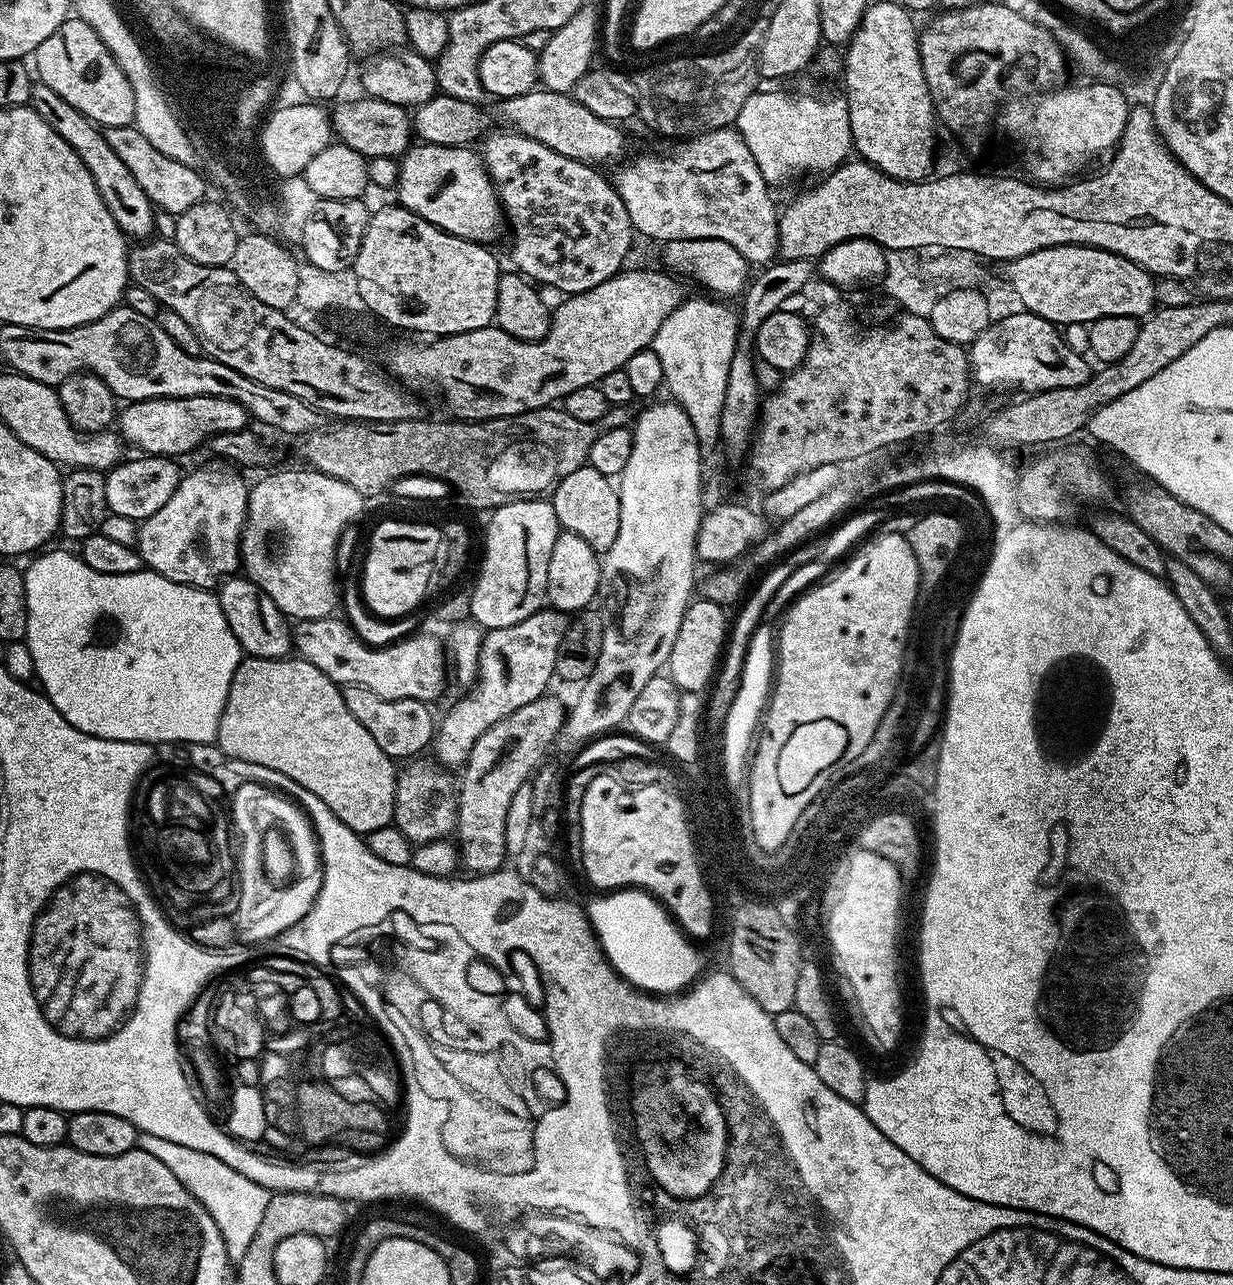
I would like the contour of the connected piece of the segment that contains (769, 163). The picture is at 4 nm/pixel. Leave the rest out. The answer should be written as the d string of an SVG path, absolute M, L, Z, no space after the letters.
M758 90L746 98L736 124L748 128L746 139L762 178L770 186L792 180L803 172L827 174L839 168L853 151L847 95L787 96L784 92Z

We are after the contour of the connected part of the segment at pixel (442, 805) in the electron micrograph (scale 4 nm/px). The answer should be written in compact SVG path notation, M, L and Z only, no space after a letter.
M416 758L411 762L405 763L403 765L405 768L401 767L396 777L394 826L409 842L411 842L411 844L413 844L413 846L451 837L456 826L456 798L458 795L457 781L455 784L455 782L448 777L451 775L449 775L447 771L441 770L437 767L431 759L429 759L430 761L424 759L425 758Z

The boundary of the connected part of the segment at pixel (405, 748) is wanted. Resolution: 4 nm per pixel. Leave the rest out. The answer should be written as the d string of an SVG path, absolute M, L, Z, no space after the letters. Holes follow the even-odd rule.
M347 685L343 689L346 710L366 726L374 742L382 746L382 750L387 756L392 757L393 761L400 762L405 758L416 758L421 755L424 747L431 745L434 740L434 720L432 724L432 712L427 703L414 698L381 698L374 694L374 690L366 690L366 686ZM403 756L408 756L404 757ZM401 759L401 760L400 760Z

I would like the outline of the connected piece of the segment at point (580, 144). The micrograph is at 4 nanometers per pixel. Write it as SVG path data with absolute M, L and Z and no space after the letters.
M537 86L526 94L500 100L497 105L490 112L491 119L500 123L497 125L542 142L566 158L582 160L593 166L600 166L603 160L620 162L625 159L628 140L620 129L623 127L619 123L590 114L586 106L582 106L567 92L552 92L546 87Z

